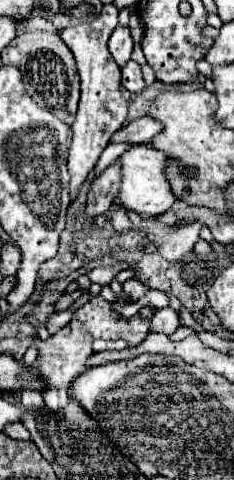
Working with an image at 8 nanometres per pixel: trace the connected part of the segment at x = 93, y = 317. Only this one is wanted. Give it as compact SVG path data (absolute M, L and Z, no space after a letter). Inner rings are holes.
M101 295L97 297L91 297L83 307L79 307L73 315L73 319L63 327L59 329L49 341L37 341L37 349L39 349L39 369L41 369L41 377L45 379L47 383L47 391L43 395L45 399L45 405L53 411L53 413L59 413L67 407L69 403L69 395L67 395L67 387L69 387L69 381L79 375L85 367L85 361L87 357L93 353L91 349L91 341L95 337L99 339L127 339L129 345L137 345L145 339L147 331L149 331L149 319L129 319L129 321L119 321L121 317L111 309L109 301L105 301Z

